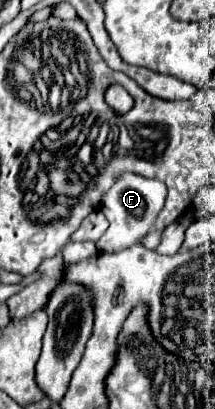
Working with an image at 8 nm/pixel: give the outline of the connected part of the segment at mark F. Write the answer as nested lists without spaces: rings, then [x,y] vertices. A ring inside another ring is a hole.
[[[121,174],[115,186],[103,196],[101,210],[109,220],[109,228],[96,243],[100,252],[117,252],[141,244],[141,240],[151,232],[157,214],[165,204],[167,188],[159,180],[139,178],[137,174]]]

